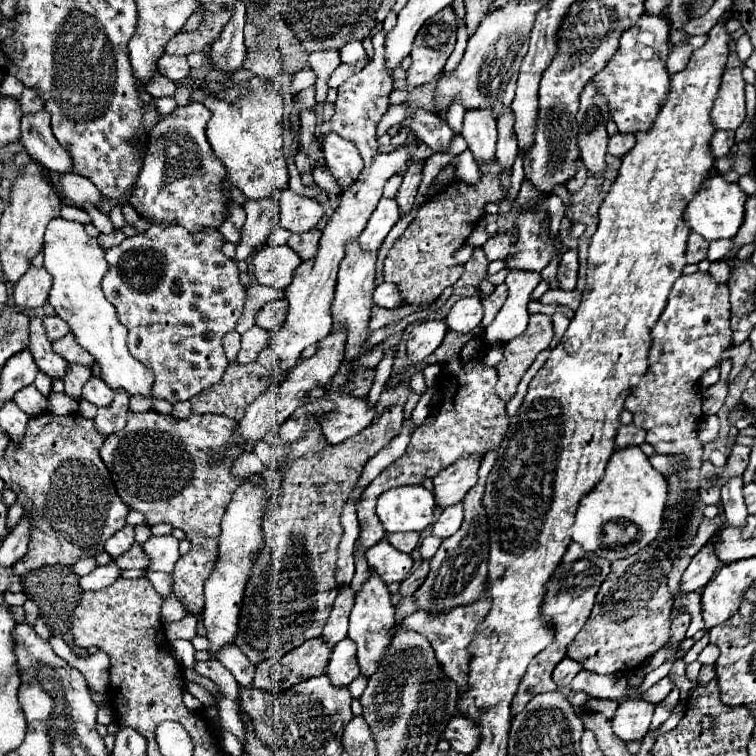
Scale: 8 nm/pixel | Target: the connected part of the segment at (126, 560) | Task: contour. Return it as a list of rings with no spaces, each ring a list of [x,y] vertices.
[[[134,542],[134,546],[132,546],[126,554],[122,554],[122,558],[114,560],[114,564],[116,564],[118,568],[122,568],[122,570],[126,570],[126,568],[140,568],[140,570],[146,570],[150,562],[148,562],[148,558],[146,558],[142,546],[140,546],[138,542]]]

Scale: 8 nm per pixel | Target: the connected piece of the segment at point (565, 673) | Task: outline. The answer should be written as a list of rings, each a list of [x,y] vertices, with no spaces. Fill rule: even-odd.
[[[566,656],[566,658],[554,668],[554,682],[556,682],[560,688],[566,688],[566,686],[570,686],[572,678],[574,678],[580,670],[582,670],[582,664]]]

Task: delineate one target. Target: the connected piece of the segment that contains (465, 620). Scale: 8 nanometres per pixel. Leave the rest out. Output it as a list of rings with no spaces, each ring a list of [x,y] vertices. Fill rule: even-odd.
[[[482,594],[474,604],[470,606],[460,606],[460,608],[454,608],[450,610],[448,614],[442,614],[442,616],[430,616],[428,612],[414,612],[410,616],[406,616],[400,624],[396,624],[392,630],[390,630],[390,636],[394,636],[398,630],[416,630],[420,634],[426,634],[426,638],[430,640],[434,652],[436,652],[436,658],[438,662],[442,664],[442,670],[458,684],[458,690],[464,690],[466,688],[466,676],[468,676],[468,660],[470,660],[470,654],[468,654],[468,644],[476,632],[476,626],[482,622],[482,618],[486,616],[490,608],[490,600],[486,598],[486,594]]]

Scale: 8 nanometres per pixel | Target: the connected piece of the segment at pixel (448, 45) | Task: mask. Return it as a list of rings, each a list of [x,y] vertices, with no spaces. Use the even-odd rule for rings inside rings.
[[[450,8],[440,10],[416,34],[412,46],[412,66],[406,72],[406,86],[418,88],[432,82],[446,66],[456,44],[456,20]]]

